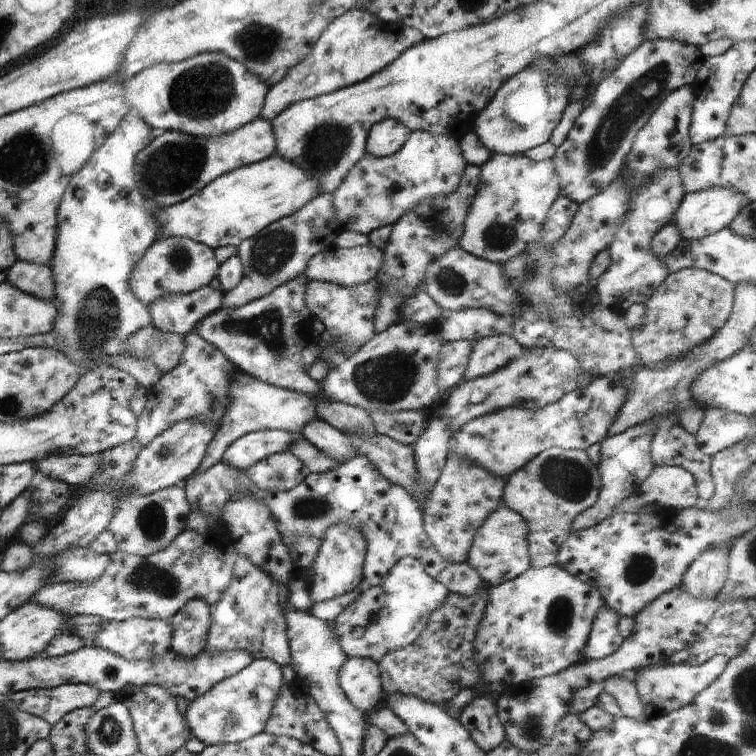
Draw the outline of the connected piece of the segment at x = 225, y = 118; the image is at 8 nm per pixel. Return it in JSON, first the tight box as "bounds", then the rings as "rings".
{"bounds":[123,52,268,137],"rings":[[[220,52],[148,67],[132,76],[123,97],[131,112],[138,113],[151,127],[215,137],[232,133],[258,117],[268,89],[265,82],[243,64]]]}

